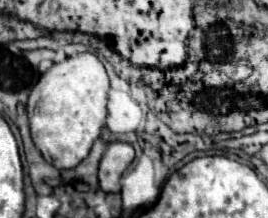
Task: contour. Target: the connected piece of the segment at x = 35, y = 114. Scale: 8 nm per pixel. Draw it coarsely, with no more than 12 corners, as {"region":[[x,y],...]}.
{"region":[[93,53],[41,75],[33,143],[57,169],[105,127],[107,71]]}

